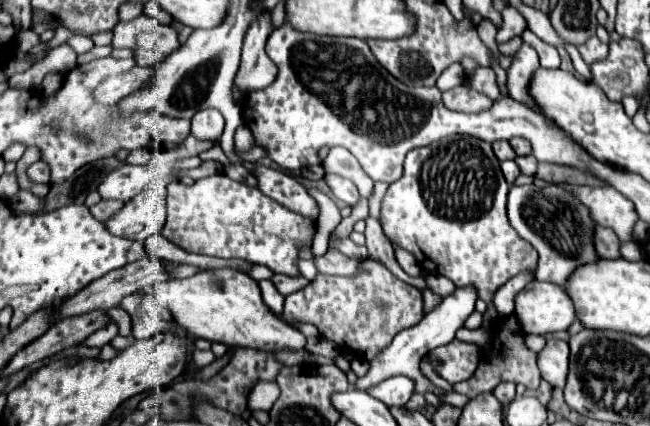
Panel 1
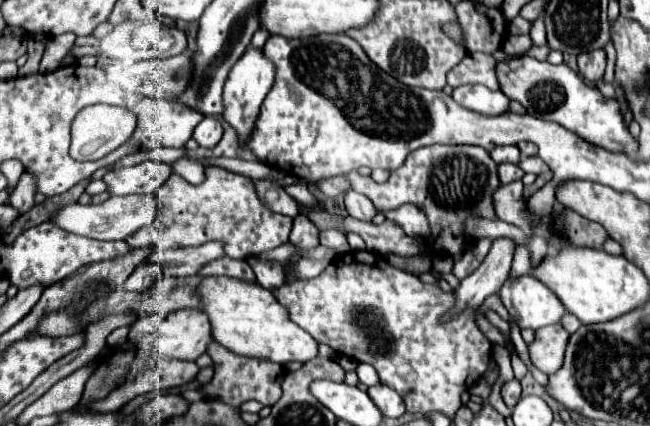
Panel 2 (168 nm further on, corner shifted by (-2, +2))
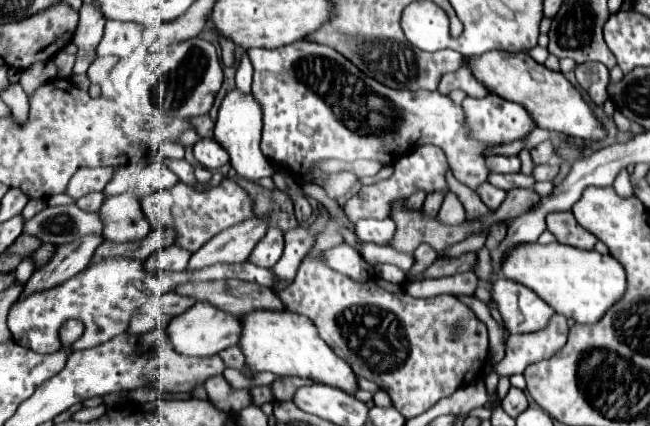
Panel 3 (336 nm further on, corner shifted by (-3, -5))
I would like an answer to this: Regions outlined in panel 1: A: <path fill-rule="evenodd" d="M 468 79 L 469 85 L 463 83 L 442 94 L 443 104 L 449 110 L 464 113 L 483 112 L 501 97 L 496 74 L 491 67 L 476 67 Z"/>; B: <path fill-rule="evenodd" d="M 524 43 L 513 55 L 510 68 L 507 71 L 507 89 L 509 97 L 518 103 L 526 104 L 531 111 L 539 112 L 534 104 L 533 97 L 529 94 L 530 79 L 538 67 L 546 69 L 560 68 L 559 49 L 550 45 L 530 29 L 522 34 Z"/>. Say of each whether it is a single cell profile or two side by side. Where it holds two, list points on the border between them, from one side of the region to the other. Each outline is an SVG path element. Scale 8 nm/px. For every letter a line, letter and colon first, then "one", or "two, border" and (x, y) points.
A: two, border (469, 85), (487, 95), (493, 101)
B: two, border (524, 43), (537, 54), (540, 66)

